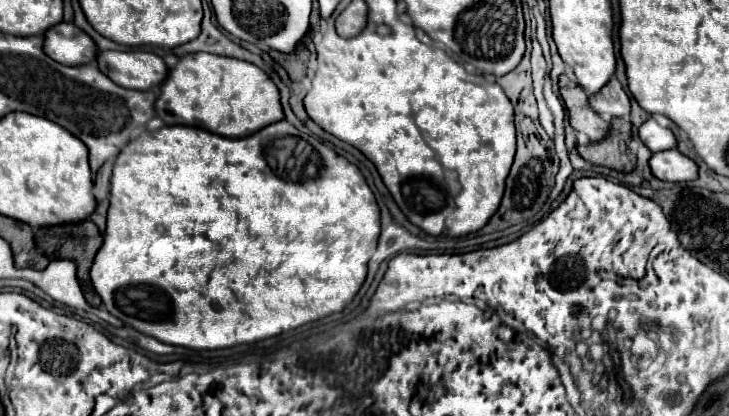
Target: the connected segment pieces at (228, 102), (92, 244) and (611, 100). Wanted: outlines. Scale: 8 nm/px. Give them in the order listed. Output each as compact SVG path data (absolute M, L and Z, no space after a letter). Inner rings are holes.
M191 53L179 59L161 85L161 95L155 101L155 113L165 121L165 125L199 125L201 129L211 129L211 133L219 133L223 137L245 137L267 127L269 123L285 119L279 89L263 69L241 59L211 53Z
M83 221L81 225L59 225L59 227L45 227L35 233L35 241L43 243L49 249L51 259L69 259L77 263L77 279L87 297L93 297L93 287L89 281L91 263L103 245L103 237L93 221ZM45 235L55 239L45 241Z
M615 77L597 95L589 99L591 99L591 107L605 121L611 121L613 117L627 117L631 113L631 101Z

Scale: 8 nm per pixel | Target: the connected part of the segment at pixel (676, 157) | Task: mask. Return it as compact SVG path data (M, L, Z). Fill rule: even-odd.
M677 149L653 153L649 165L651 165L653 175L661 181L681 183L681 181L695 181L699 177L697 163L693 159L681 155Z

